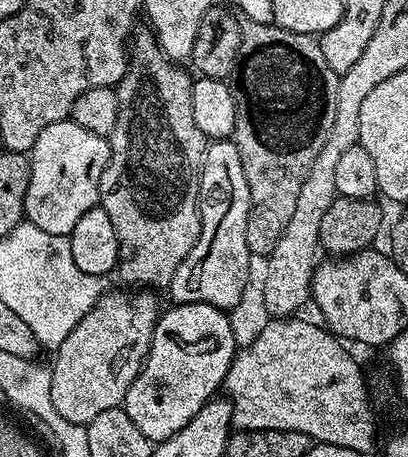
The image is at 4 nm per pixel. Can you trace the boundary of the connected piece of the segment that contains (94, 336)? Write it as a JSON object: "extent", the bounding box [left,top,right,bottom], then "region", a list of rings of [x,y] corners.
{"extent":[50,292,158,426],"region":[[[105,292],[104,296],[98,299],[95,307],[84,316],[82,323],[78,323],[78,327],[74,327],[74,331],[70,331],[70,335],[66,335],[66,339],[62,339],[62,343],[55,346],[56,358],[53,359],[52,365],[50,364],[52,374],[50,403],[54,403],[54,411],[58,411],[62,419],[75,425],[88,426],[94,419],[98,419],[98,415],[102,415],[102,411],[123,406],[124,396],[130,383],[134,383],[140,368],[144,365],[144,360],[148,357],[158,316],[155,292],[133,293],[136,294],[131,297],[128,293]]]}

